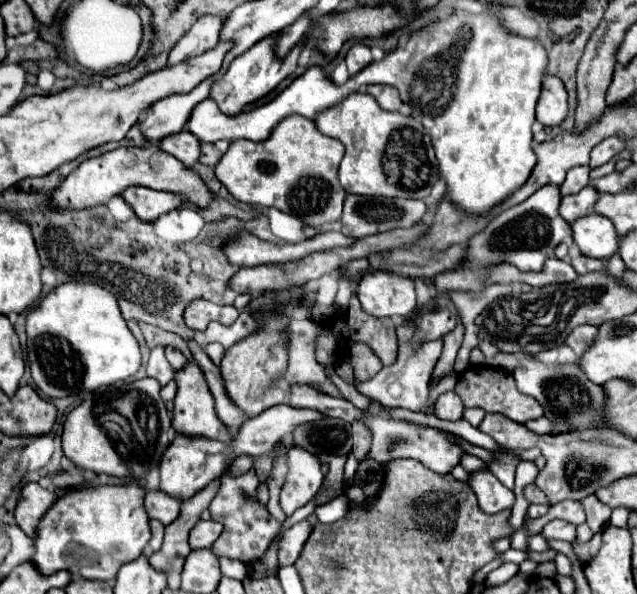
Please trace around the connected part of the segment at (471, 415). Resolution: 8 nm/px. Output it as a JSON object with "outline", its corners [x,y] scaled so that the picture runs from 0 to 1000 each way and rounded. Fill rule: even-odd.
{"outline":[[[732,687],[728,697],[725,697],[725,704],[735,707],[744,721],[750,721],[754,710],[760,707],[760,690],[757,690],[757,687]]]}

